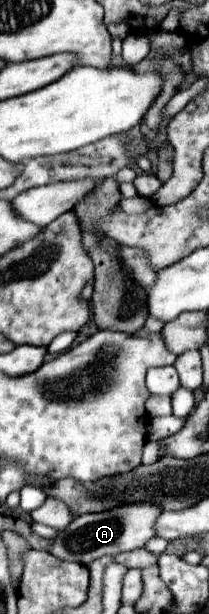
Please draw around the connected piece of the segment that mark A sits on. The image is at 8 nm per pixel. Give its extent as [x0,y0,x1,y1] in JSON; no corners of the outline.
[48,503,160,565]

